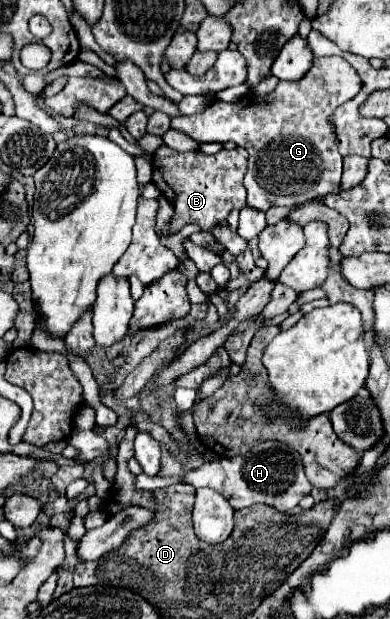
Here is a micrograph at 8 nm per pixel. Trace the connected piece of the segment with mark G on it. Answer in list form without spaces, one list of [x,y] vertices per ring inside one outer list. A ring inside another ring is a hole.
[[[319,57],[313,67],[299,81],[279,81],[279,85],[259,103],[253,95],[243,97],[237,103],[213,101],[205,111],[195,115],[179,115],[171,119],[171,129],[181,131],[197,143],[225,143],[233,141],[249,151],[249,169],[243,185],[247,189],[247,205],[257,211],[267,211],[271,205],[301,205],[309,199],[321,199],[329,193],[339,191],[343,157],[337,151],[337,137],[329,121],[331,113],[345,101],[353,99],[361,91],[361,79],[357,71],[341,57]]]

